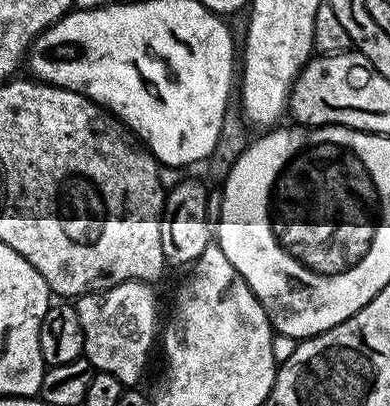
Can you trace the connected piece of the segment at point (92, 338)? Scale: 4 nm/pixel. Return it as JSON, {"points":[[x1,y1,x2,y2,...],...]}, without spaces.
{"points":[[122,282,108,290,98,290,96,294,83,294,74,303,85,336,83,357,90,360,98,373,117,376,124,388,140,385,151,345,157,342,161,314,159,318,155,289,154,285,145,282]]}

